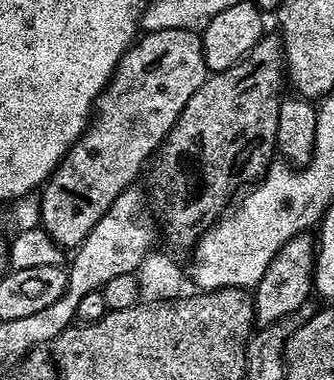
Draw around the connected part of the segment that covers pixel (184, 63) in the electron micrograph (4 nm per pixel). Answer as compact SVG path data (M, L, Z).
M151 30L142 33L119 60L113 78L97 98L91 121L75 145L49 176L40 191L41 223L50 238L62 248L75 248L85 239L87 232L99 224L103 212L125 190L134 185L137 173L161 149L161 143L179 120L187 100L205 83L207 71L201 51L200 33L191 30Z

